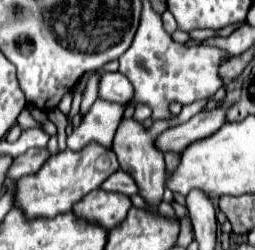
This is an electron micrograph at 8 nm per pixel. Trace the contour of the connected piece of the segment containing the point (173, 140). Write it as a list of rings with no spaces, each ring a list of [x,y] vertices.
[[[223,108],[199,112],[189,122],[165,130],[157,138],[157,148],[161,148],[161,152],[167,152],[167,150],[183,152],[189,144],[203,140],[211,136],[213,132],[217,132],[225,122],[227,122],[227,112]]]

